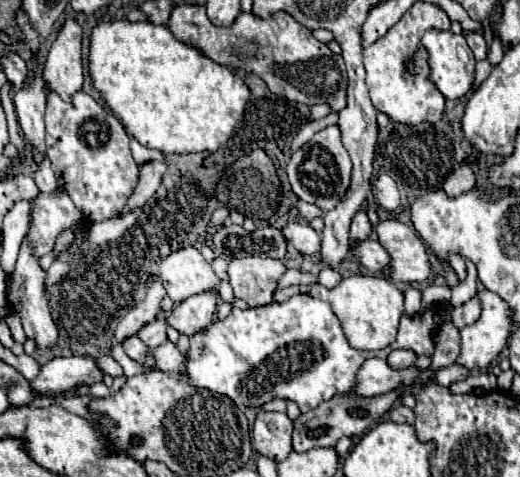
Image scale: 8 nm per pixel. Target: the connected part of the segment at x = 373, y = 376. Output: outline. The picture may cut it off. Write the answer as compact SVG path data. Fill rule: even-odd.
M372 358L360 366L356 374L356 388L354 394L358 396L380 396L386 394L400 384L412 384L418 378L418 370L414 366L406 370L392 370L386 360Z

